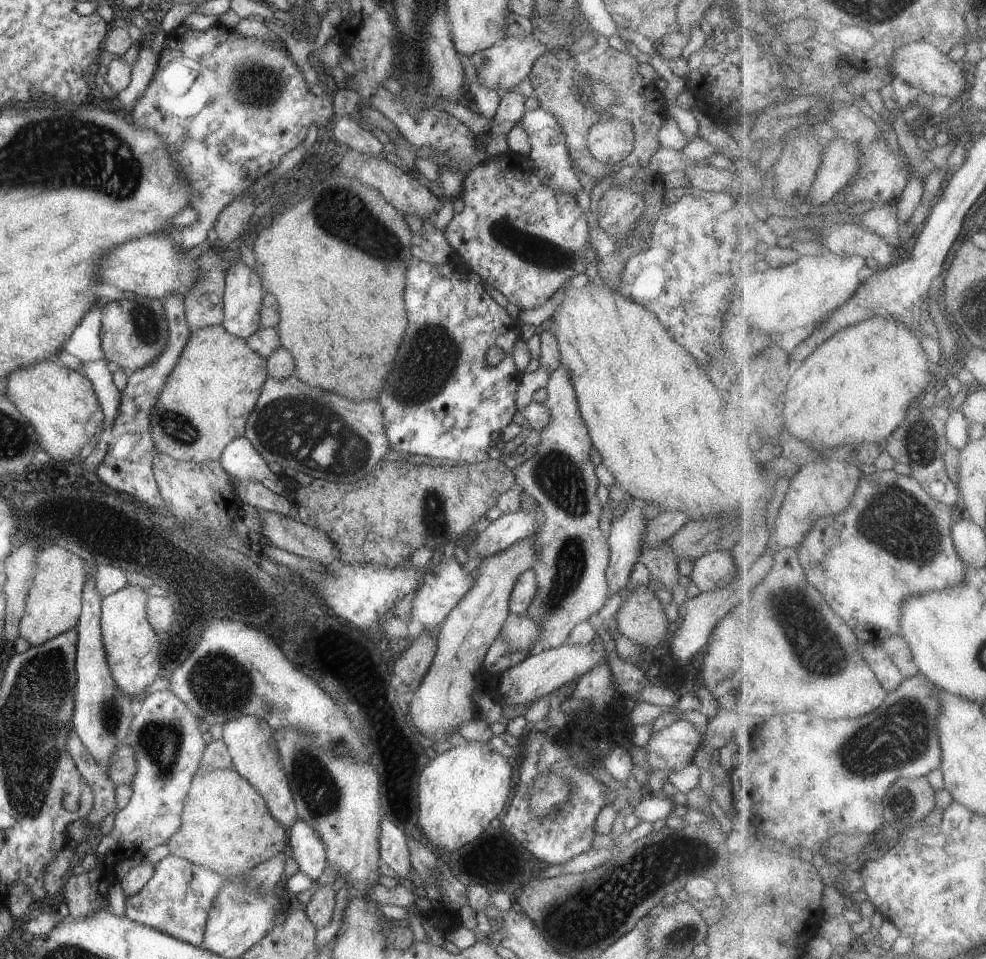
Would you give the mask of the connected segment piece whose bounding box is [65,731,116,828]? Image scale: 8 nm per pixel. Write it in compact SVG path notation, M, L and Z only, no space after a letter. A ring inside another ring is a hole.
M72 731L66 737L65 749L72 757L80 774L92 787L94 804L90 814L87 814L85 819L91 822L92 826L98 828L104 818L114 812L116 806L114 790L116 785L107 775L107 770L91 757L88 749L82 744L75 731Z

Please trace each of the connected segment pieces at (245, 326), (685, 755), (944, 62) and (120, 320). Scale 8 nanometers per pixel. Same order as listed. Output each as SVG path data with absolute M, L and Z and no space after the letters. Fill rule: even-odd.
M238 264L225 271L222 326L233 335L247 339L261 328L260 311L267 292L256 271Z
M676 719L670 726L652 733L646 746L648 767L655 771L677 773L691 765L700 748L703 735L691 722Z
M916 41L895 50L895 61L891 71L893 76L899 76L910 84L916 93L926 92L935 97L956 98L968 88L963 69L962 64L952 60L949 55L939 49L939 46L928 41Z
M136 296L106 303L101 320L101 345L106 361L112 360L127 374L159 359L168 342L168 321L162 302Z

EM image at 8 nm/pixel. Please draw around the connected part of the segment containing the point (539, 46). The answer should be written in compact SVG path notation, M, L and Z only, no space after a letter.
M531 33L520 39L517 37L503 38L492 47L474 53L469 57L469 62L476 70L478 82L488 90L494 90L501 97L506 91L514 88L516 84L520 84L526 76L529 76L534 61L545 51L544 45Z

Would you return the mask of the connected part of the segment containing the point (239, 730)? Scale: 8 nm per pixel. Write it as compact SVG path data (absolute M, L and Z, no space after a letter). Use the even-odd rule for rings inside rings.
M241 714L240 718L223 725L223 741L232 757L233 769L263 796L271 815L286 830L290 830L298 819L297 806L275 745L273 728L265 720Z

